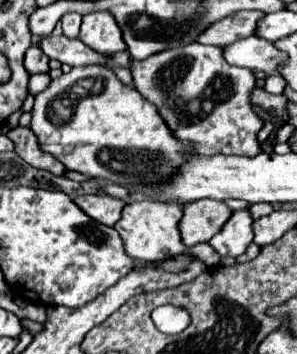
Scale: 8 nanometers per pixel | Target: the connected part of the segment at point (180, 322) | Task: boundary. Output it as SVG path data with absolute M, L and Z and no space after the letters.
M162 305L162 307L156 307L152 311L152 321L154 325L162 331L162 333L180 333L188 327L190 323L190 317L184 309L180 307L170 307L170 305Z

